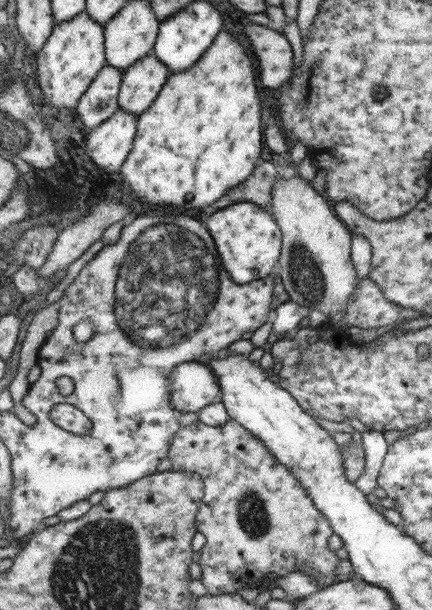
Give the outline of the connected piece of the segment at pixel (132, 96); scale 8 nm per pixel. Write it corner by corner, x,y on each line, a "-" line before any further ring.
153,52
123,72
120,107
137,117
154,105
171,76
167,64

